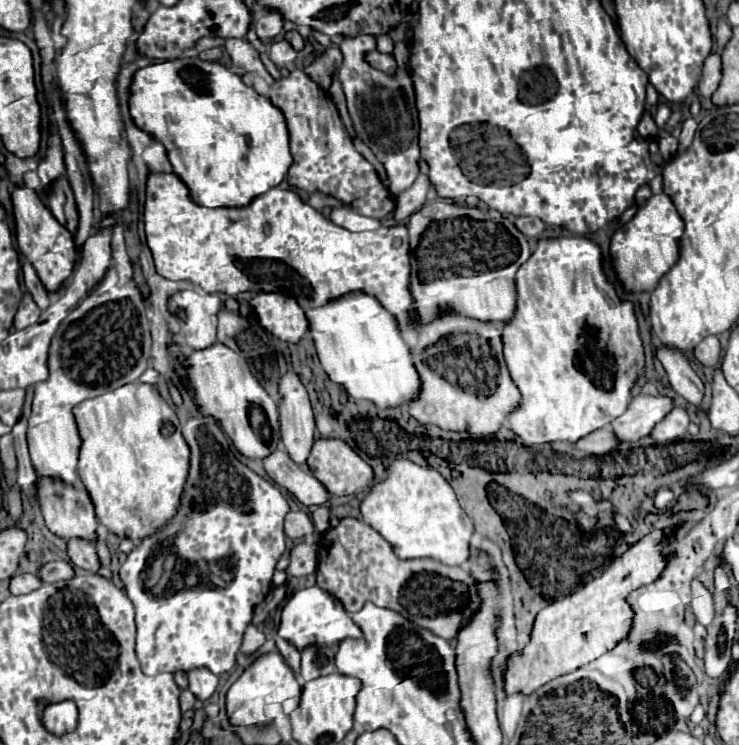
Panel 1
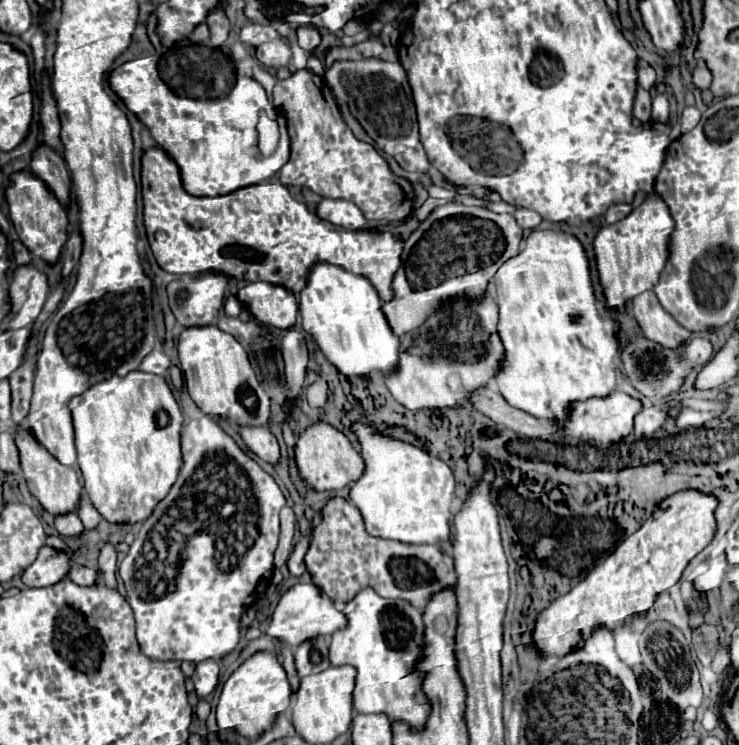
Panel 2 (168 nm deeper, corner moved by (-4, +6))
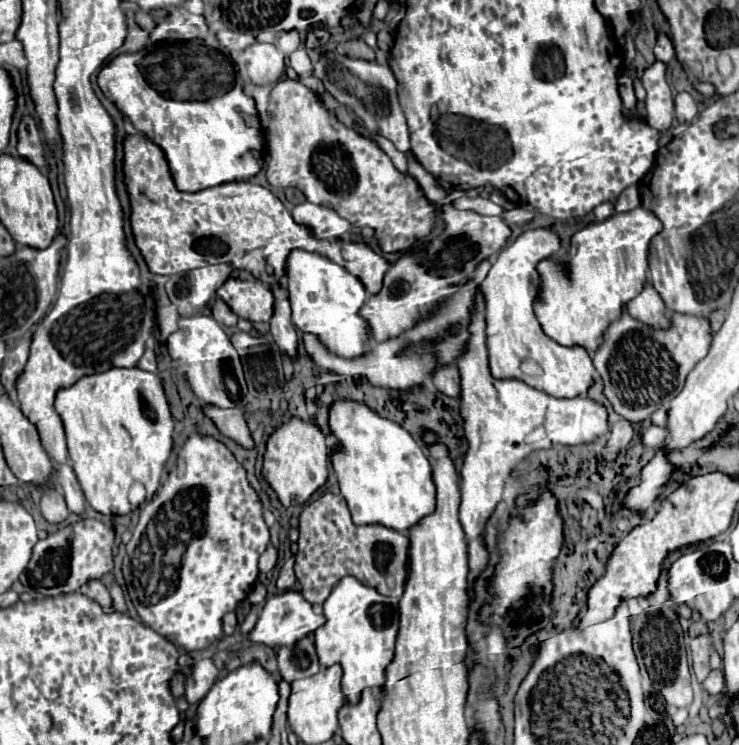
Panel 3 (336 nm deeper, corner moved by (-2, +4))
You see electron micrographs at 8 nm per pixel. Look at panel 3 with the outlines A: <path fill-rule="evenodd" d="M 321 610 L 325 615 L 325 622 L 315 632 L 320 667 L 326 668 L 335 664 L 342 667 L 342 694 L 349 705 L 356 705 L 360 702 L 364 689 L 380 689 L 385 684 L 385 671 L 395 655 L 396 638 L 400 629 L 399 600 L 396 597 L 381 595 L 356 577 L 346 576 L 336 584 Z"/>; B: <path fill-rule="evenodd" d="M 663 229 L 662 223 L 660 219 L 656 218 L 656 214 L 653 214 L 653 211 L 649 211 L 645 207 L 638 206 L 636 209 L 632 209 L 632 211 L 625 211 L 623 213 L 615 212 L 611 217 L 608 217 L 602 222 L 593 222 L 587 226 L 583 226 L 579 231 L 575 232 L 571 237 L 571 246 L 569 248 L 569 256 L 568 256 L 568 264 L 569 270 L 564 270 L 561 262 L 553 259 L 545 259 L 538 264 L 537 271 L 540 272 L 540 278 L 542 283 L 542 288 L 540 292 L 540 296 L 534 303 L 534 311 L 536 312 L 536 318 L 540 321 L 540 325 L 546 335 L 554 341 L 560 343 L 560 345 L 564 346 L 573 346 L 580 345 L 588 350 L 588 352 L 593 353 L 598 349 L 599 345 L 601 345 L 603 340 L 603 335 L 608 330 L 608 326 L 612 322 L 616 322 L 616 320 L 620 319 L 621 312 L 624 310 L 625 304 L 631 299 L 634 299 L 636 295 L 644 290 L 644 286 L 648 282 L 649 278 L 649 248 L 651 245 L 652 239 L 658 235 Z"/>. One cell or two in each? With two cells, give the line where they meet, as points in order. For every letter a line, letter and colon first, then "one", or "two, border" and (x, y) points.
A: one
B: one

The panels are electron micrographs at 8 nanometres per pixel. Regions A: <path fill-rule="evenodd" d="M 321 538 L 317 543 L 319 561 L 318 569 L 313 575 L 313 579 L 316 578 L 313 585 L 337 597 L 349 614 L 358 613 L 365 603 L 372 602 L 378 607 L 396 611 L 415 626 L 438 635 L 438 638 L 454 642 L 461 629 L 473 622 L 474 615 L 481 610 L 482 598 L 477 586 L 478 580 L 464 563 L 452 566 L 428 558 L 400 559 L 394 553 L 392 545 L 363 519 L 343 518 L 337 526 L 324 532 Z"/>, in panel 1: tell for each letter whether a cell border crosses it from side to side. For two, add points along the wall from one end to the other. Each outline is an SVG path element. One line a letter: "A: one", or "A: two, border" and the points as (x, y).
A: one

